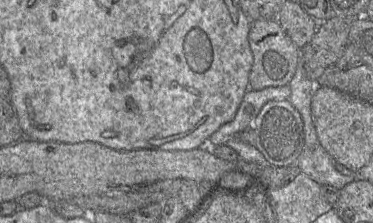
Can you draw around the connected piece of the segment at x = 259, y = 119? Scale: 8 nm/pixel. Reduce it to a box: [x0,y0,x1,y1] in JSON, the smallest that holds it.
[238,99,304,165]

